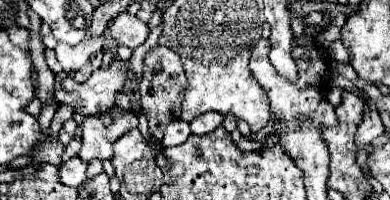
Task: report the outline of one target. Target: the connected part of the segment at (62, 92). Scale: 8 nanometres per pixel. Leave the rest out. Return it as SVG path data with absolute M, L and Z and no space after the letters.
M114 59L108 67L100 67L86 83L76 83L72 77L56 83L54 95L58 103L70 105L84 117L96 117L100 111L116 107L116 93L124 91L128 79L128 63Z

